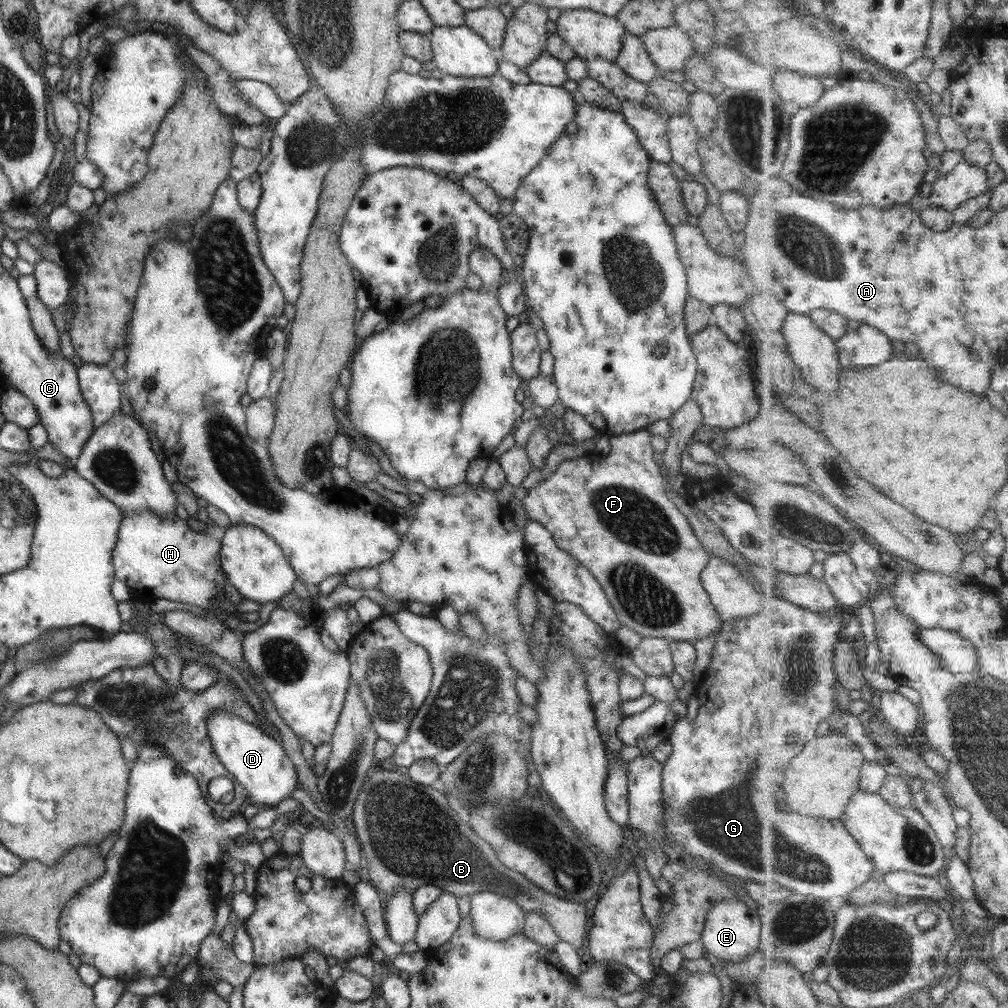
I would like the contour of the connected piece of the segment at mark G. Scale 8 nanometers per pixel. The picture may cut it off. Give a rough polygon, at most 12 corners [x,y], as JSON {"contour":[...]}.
{"contour":[[849,619],[721,625],[660,772],[666,840],[734,882],[847,899],[875,863],[781,812]]}

